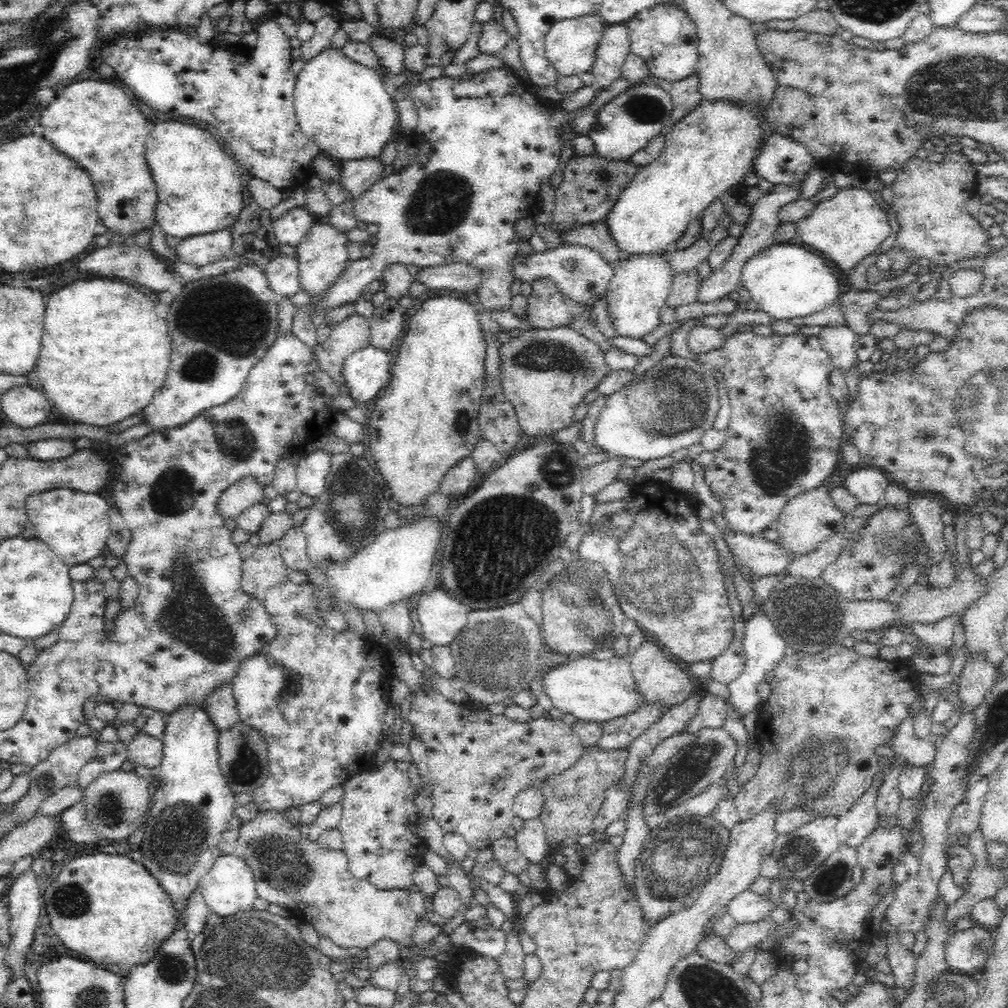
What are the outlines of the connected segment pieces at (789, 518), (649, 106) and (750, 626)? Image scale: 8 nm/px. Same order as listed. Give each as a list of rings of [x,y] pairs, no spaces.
[[[829,481],[819,484],[816,488],[797,494],[788,501],[787,506],[782,510],[780,517],[775,525],[779,532],[778,543],[782,543],[786,549],[794,552],[796,557],[805,555],[827,538],[844,532],[844,517],[832,499],[831,492],[834,484]]]
[[[651,82],[638,84],[610,100],[597,111],[596,129],[588,134],[594,144],[594,154],[615,161],[628,161],[652,138],[663,134],[675,124],[672,119],[671,96]]]
[[[764,606],[758,608],[752,618],[746,622],[744,636],[743,651],[746,660],[744,670],[730,684],[727,684],[730,695],[732,695],[732,703],[742,716],[746,716],[748,712],[755,715],[755,706],[759,704],[758,684],[764,681],[766,673],[776,668],[778,662],[785,656],[784,652],[787,647],[786,641],[778,635],[776,627],[767,617]]]

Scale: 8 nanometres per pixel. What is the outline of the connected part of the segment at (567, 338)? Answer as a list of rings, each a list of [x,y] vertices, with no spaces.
[[[567,325],[551,329],[522,331],[520,336],[500,347],[501,394],[510,402],[518,418],[519,433],[530,438],[544,438],[573,424],[576,408],[582,404],[588,392],[592,392],[598,384],[607,378],[611,371],[606,363],[600,344],[594,344],[580,332]]]

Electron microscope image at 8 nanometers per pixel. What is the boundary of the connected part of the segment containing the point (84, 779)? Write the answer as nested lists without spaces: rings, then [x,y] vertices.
[[[121,740],[116,744],[108,741],[101,742],[96,748],[95,755],[78,773],[75,788],[83,793],[97,776],[120,769],[127,760],[128,746],[121,744]]]

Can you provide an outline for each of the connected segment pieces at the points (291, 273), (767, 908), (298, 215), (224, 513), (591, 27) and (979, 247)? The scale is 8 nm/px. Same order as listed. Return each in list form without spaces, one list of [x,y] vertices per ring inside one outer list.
[[[286,254],[276,257],[263,266],[272,291],[278,296],[292,296],[300,291],[300,267],[298,259]]]
[[[750,890],[736,896],[728,905],[727,914],[738,924],[756,923],[770,917],[775,904],[767,895],[758,895]]]
[[[305,206],[286,210],[281,218],[273,222],[276,240],[281,245],[288,244],[296,247],[310,230],[315,217]]]
[[[243,476],[221,492],[217,502],[217,512],[226,520],[236,519],[244,510],[258,504],[263,497],[263,490],[256,477]]]
[[[596,13],[555,22],[545,39],[546,58],[552,63],[558,75],[572,76],[588,72],[595,62],[596,50],[608,28],[609,25]]]
[[[958,151],[944,153],[943,161],[931,162],[928,159],[912,157],[896,170],[898,176],[891,184],[892,187],[892,210],[896,212],[896,220],[899,229],[895,236],[895,244],[886,253],[892,260],[890,277],[900,274],[901,268],[914,264],[918,258],[928,258],[930,264],[950,266],[954,262],[963,262],[970,258],[990,258],[992,246],[990,237],[982,224],[968,212],[966,204],[971,197],[977,194],[977,172],[970,166],[969,159]]]

